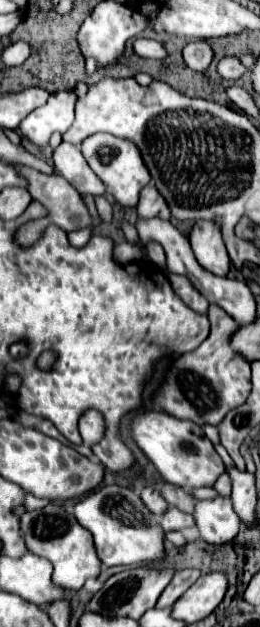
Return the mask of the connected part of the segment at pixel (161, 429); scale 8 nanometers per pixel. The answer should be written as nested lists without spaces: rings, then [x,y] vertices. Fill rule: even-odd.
[[[147,411],[131,419],[129,431],[131,431],[133,443],[155,465],[159,475],[177,487],[183,487],[183,489],[211,487],[215,479],[225,471],[225,465],[221,457],[215,453],[211,441],[203,435],[201,427],[191,421],[181,421],[161,411]]]

